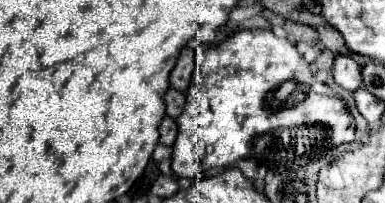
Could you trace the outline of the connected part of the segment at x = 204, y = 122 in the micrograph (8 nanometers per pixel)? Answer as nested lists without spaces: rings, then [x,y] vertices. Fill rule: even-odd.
[[[240,30],[216,48],[206,50],[202,64],[198,64],[196,76],[198,78],[190,88],[186,110],[180,116],[180,132],[172,146],[172,170],[180,178],[194,178],[210,172],[212,168],[228,168],[242,158],[252,158],[268,170],[282,172],[288,166],[298,164],[300,158],[304,158],[304,162],[318,160],[324,156],[324,152],[340,144],[354,142],[354,116],[348,112],[346,102],[338,98],[330,86],[316,80],[316,74],[310,70],[310,64],[304,60],[304,56],[296,50],[294,42],[274,36],[272,30]],[[286,86],[290,92],[282,92]],[[294,92],[300,96],[298,102],[294,102]],[[304,124],[320,124],[326,126],[328,132],[306,132],[306,156],[296,156],[300,140],[294,140],[290,132],[292,128]]]

